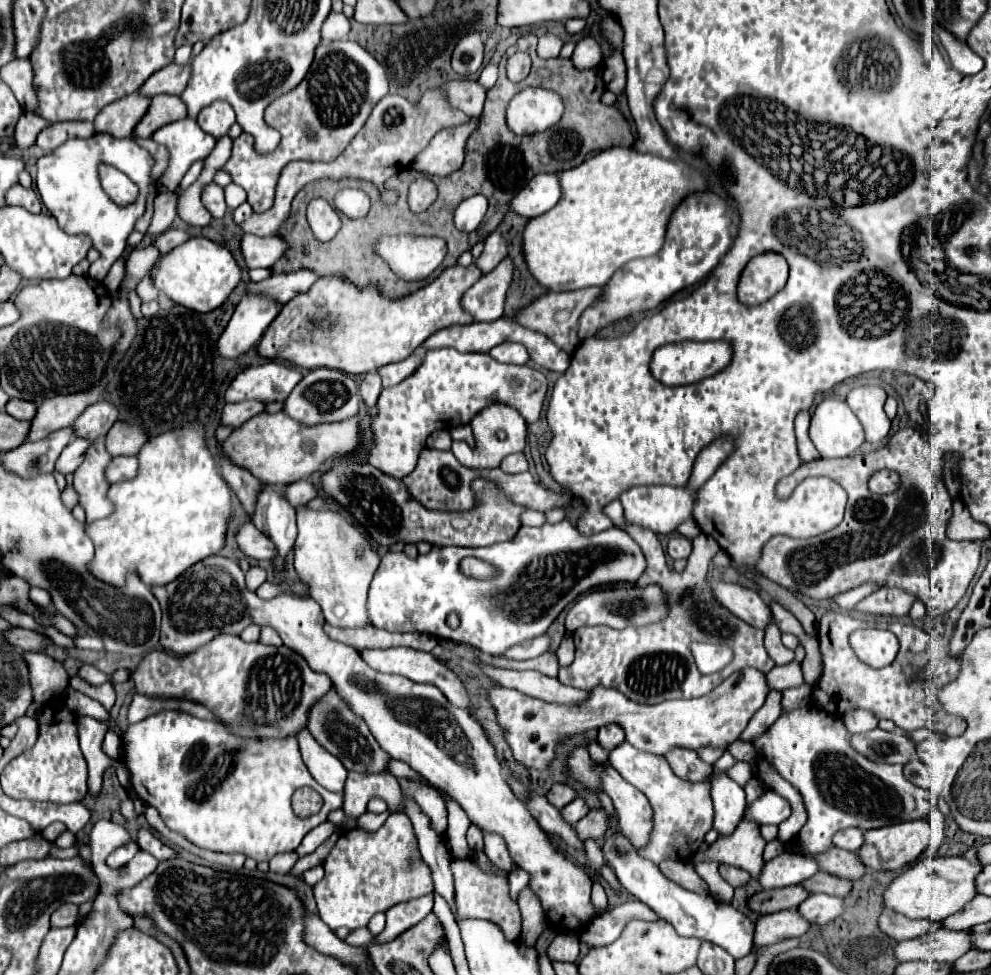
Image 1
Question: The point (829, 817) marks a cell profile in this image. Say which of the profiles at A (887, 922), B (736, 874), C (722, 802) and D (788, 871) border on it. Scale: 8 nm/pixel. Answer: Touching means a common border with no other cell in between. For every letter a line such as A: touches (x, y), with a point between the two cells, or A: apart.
A: apart
B: apart
C: apart
D: touches (800, 854)

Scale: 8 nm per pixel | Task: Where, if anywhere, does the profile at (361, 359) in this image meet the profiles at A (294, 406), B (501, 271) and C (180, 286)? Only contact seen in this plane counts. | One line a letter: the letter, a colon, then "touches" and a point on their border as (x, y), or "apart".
A: touches (332, 368)
B: touches (464, 294)
C: apart

